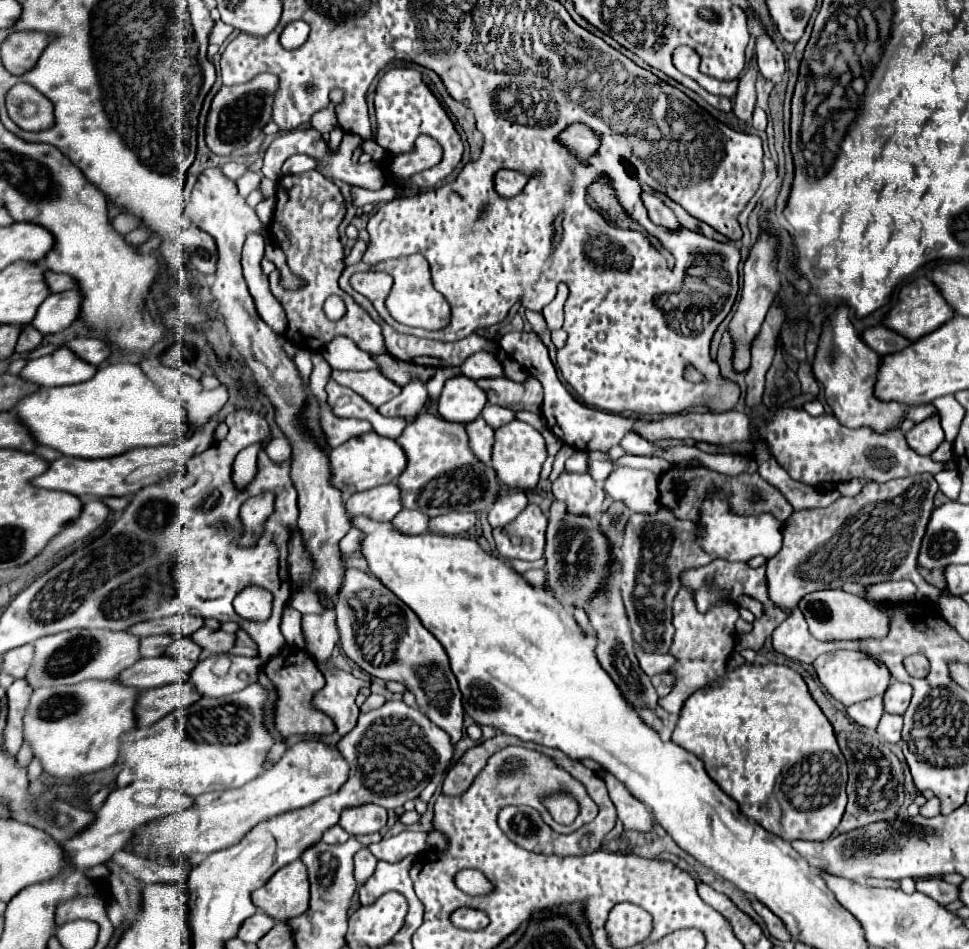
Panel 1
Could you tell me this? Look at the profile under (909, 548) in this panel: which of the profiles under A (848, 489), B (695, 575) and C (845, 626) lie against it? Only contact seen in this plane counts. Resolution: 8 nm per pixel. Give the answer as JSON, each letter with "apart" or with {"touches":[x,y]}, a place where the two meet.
{"A":{"touches":[855,494]},"B":{"touches":[766,584]},"C":{"touches":[817,591]}}

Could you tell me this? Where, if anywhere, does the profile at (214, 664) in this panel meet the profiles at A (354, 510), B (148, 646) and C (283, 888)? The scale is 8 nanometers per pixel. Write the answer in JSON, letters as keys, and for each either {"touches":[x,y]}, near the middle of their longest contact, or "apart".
{"A":"apart","B":"apart","C":"apart"}

